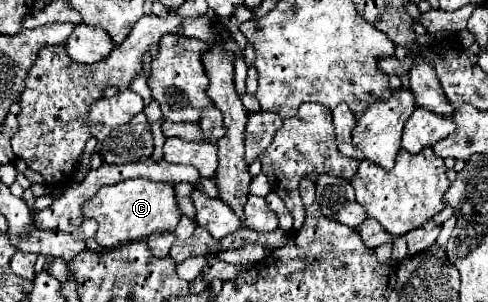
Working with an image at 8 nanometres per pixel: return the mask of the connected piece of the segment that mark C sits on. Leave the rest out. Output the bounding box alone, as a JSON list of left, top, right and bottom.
[83,178,181,250]

